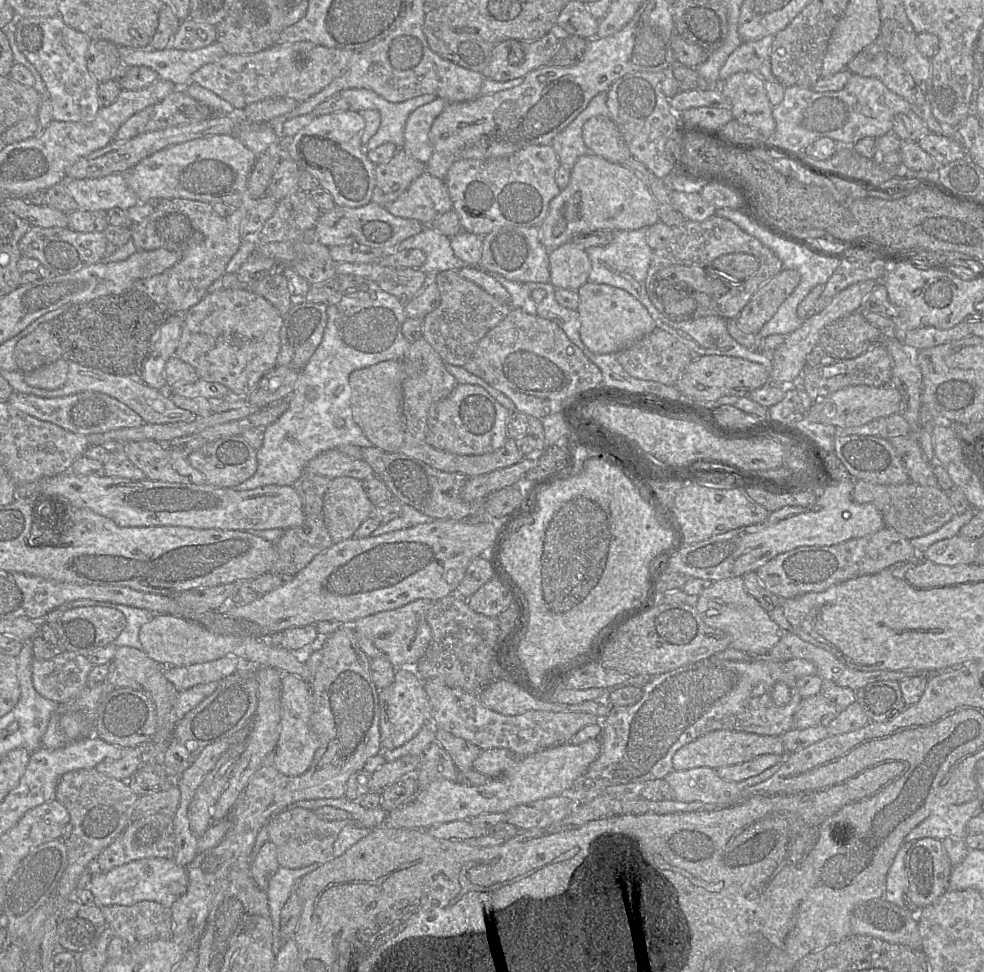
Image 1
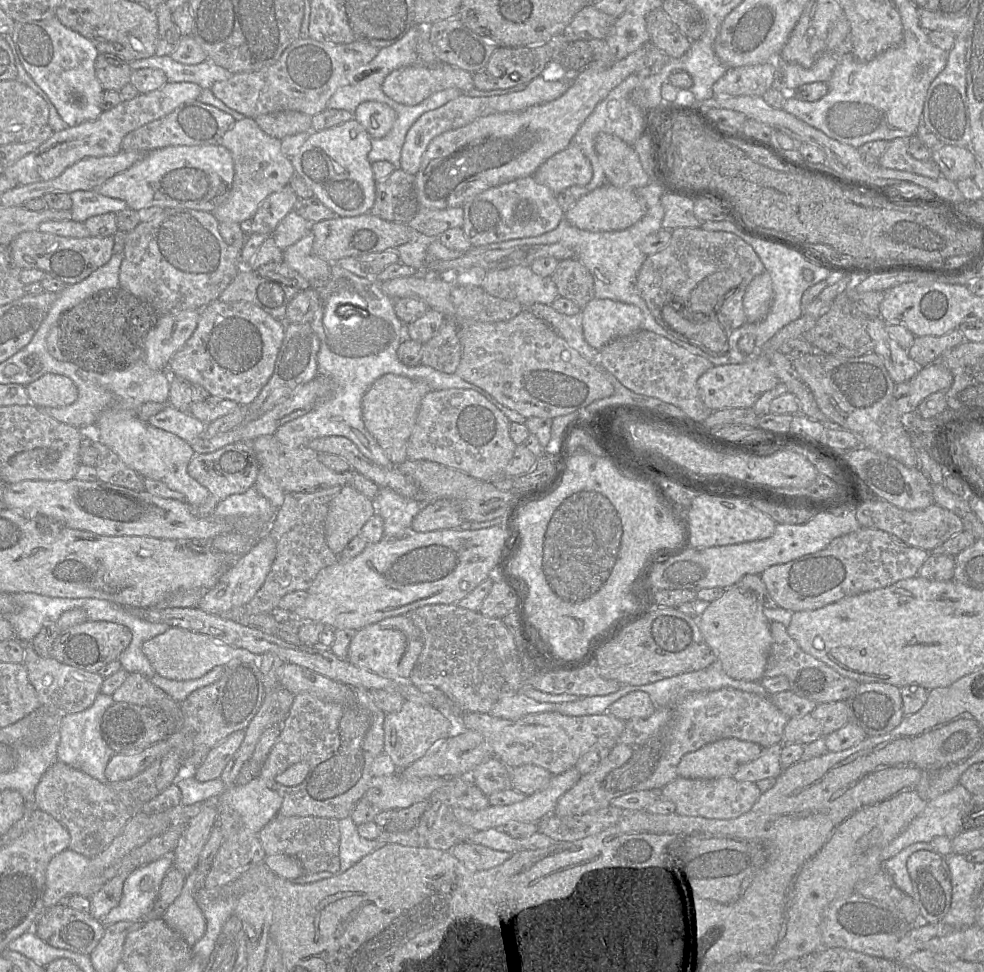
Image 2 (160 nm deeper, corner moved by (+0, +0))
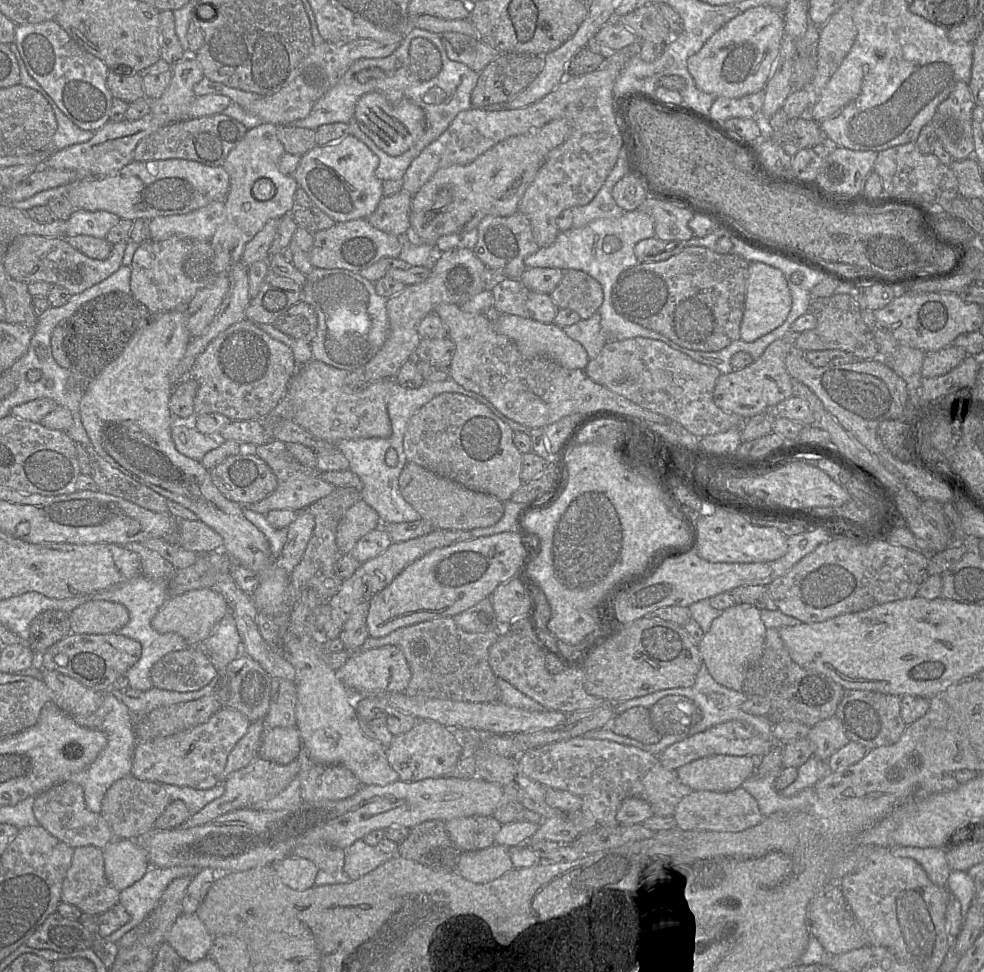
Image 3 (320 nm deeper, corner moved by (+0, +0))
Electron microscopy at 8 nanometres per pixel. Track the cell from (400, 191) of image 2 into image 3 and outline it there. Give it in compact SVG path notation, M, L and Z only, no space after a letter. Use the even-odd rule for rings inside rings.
M401 189L396 194L382 197L367 219L378 230L400 236L410 227L410 210L411 195Z

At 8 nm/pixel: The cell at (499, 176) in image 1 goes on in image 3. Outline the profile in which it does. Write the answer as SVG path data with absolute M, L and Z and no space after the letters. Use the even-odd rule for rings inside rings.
M519 211L510 216L487 215L478 224L477 231L475 255L486 267L501 270L507 278L520 278L526 269L524 259L539 249L528 218Z

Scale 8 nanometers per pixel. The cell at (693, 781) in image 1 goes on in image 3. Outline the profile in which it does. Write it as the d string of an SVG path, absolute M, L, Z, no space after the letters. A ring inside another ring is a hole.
M743 788L729 792L692 791L676 807L675 827L682 831L742 832L758 825L763 815L756 800Z

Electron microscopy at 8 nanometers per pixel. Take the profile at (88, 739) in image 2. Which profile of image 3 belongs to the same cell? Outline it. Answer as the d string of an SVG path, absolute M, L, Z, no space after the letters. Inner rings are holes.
M113 692L105 694L101 706L94 713L87 716L72 717L78 725L100 730L107 736L107 745L94 762L83 771L73 774L69 779L82 787L87 808L94 813L100 813L107 790L119 779L131 775L135 723L132 722L129 708Z

